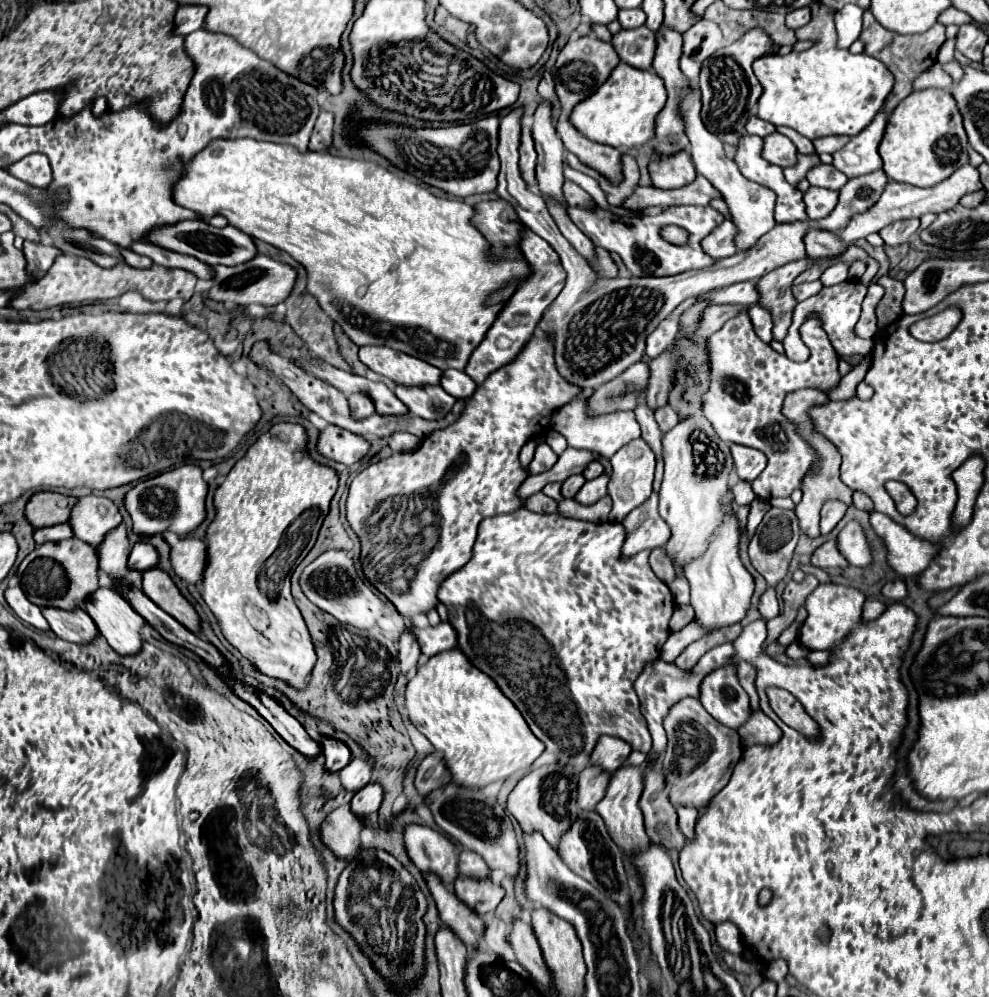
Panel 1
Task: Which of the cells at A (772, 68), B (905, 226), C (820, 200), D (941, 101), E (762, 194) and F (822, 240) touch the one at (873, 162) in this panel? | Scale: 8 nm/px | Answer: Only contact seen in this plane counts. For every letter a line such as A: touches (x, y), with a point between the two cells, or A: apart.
A: touches (867, 125)
B: apart
C: apart
D: touches (881, 141)
E: apart
F: apart

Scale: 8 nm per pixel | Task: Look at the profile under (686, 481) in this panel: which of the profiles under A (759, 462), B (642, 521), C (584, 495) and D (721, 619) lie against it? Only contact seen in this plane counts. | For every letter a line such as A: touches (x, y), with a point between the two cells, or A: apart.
A: touches (732, 460)
B: touches (663, 518)
C: apart
D: touches (712, 532)

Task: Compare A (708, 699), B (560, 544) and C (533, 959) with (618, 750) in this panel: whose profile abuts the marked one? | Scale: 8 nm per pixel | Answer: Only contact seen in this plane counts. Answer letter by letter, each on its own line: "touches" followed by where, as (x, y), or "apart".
A: apart
B: touches (610, 735)
C: apart

